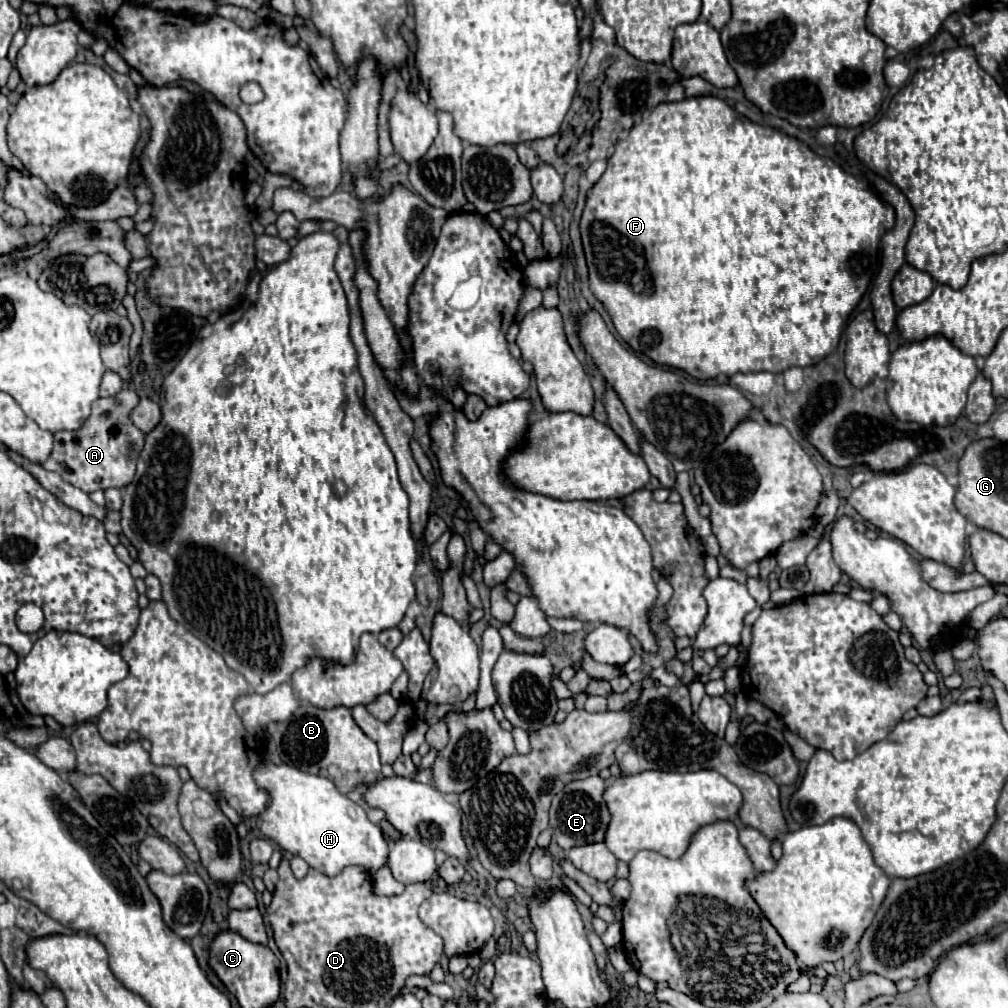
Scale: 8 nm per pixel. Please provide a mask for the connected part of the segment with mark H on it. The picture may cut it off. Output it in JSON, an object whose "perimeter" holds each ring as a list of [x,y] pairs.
{"perimeter":[[[262,760],[254,768],[254,780],[258,788],[270,794],[266,810],[256,816],[256,826],[282,850],[304,858],[312,868],[328,876],[340,874],[350,864],[360,864],[374,874],[386,864],[388,844],[380,826],[372,824],[364,808],[340,794],[328,778],[300,772],[288,764]]]}

